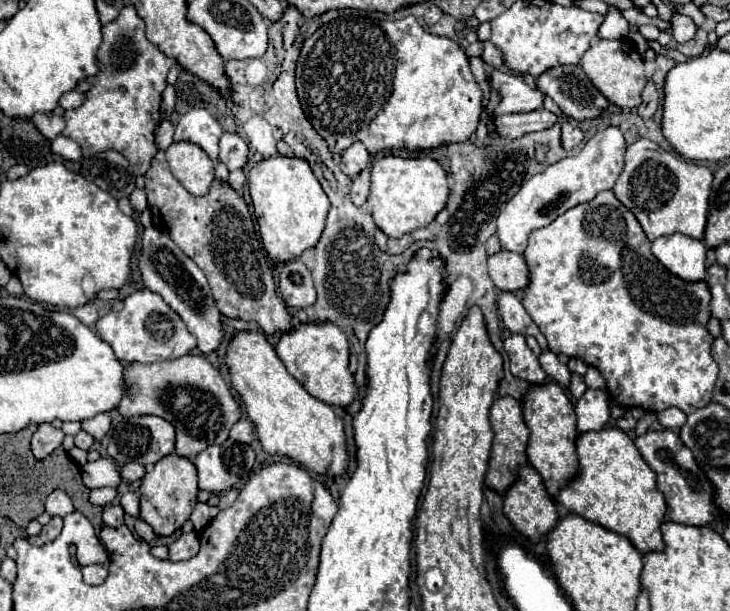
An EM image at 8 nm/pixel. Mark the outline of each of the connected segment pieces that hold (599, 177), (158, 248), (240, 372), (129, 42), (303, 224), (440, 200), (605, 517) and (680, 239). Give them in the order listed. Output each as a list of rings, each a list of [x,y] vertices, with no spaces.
[[[607,127],[605,131],[595,133],[585,147],[577,155],[569,155],[553,165],[549,165],[543,173],[529,177],[519,193],[507,201],[505,209],[497,219],[497,235],[501,241],[501,249],[523,253],[527,249],[529,233],[549,225],[555,217],[563,215],[567,209],[591,201],[599,191],[613,189],[615,179],[623,167],[625,139],[617,127]]]
[[[147,227],[141,235],[141,251],[137,253],[137,267],[143,279],[143,285],[149,291],[159,293],[165,303],[179,313],[187,329],[197,337],[197,347],[203,353],[211,353],[219,347],[223,339],[221,331],[221,313],[215,307],[209,283],[205,273],[171,241],[169,235],[161,233],[155,227]]]
[[[237,331],[227,345],[225,363],[229,367],[231,385],[243,399],[249,419],[257,427],[257,437],[263,449],[271,455],[287,455],[303,467],[321,475],[337,477],[345,471],[347,445],[343,421],[335,409],[315,397],[311,397],[303,385],[291,377],[259,331]]]
[[[125,5],[119,11],[119,17],[103,25],[101,31],[103,41],[97,51],[99,73],[87,77],[91,87],[85,93],[83,105],[63,113],[63,135],[77,141],[85,157],[115,149],[127,157],[135,169],[135,175],[145,175],[157,153],[153,133],[161,121],[159,103],[167,85],[165,77],[177,61],[167,57],[145,37],[145,23],[133,5]]]
[[[267,157],[249,171],[247,181],[263,247],[275,263],[297,259],[305,249],[317,245],[325,227],[329,199],[305,159]]]
[[[397,155],[377,157],[371,167],[371,193],[367,205],[371,207],[371,215],[375,225],[387,237],[403,237],[413,229],[429,225],[435,215],[445,207],[449,197],[447,173],[443,167],[431,157],[405,159]]]
[[[601,429],[577,435],[577,475],[557,493],[557,503],[569,513],[581,515],[609,531],[625,535],[641,553],[663,551],[661,523],[665,521],[665,497],[655,485],[655,473],[643,461],[635,443],[621,429]]]
[[[683,233],[665,235],[653,241],[653,255],[677,277],[685,281],[701,281],[707,275],[707,247],[703,241]]]

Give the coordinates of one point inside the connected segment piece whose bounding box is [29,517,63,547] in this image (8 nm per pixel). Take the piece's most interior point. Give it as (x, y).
(51, 531)

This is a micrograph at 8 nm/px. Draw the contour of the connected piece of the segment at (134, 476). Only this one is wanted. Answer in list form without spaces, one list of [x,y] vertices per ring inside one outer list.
[[[127,463],[127,465],[121,467],[121,477],[123,477],[123,481],[133,483],[133,481],[139,481],[143,475],[145,475],[145,467],[139,465],[139,463]]]

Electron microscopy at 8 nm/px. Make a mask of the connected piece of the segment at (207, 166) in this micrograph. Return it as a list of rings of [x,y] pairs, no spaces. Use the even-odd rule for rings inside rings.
[[[179,141],[165,149],[165,157],[175,179],[193,195],[205,195],[215,179],[215,165],[195,143]]]

